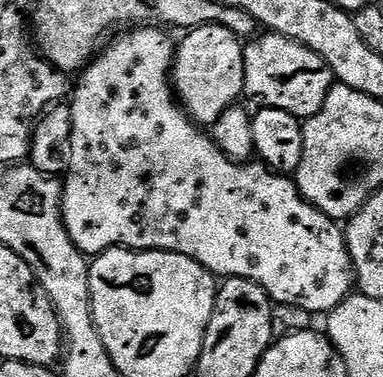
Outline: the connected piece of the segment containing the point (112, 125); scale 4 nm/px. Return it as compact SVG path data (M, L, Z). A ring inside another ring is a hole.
M146 25L126 30L118 34L121 35L118 39L110 38L93 56L89 66L80 72L78 79L81 80L72 88L69 103L72 158L69 171L63 175L61 188L61 216L71 241L75 241L77 248L87 257L102 255L112 247L128 247L131 251L179 253L183 257L191 257L199 265L206 267L215 277L255 281L255 285L264 289L274 304L299 305L299 309L307 309L314 313L334 311L343 300L349 298L355 287L353 262L349 256L342 224L336 219L327 217L319 209L315 209L315 205L307 202L290 176L282 175L279 171L271 171L260 161L237 162L230 159L223 153L223 149L219 149L212 134L205 132L204 135L201 132L204 130L185 114L184 107L175 98L171 82L175 43L164 34L168 35L156 26Z

